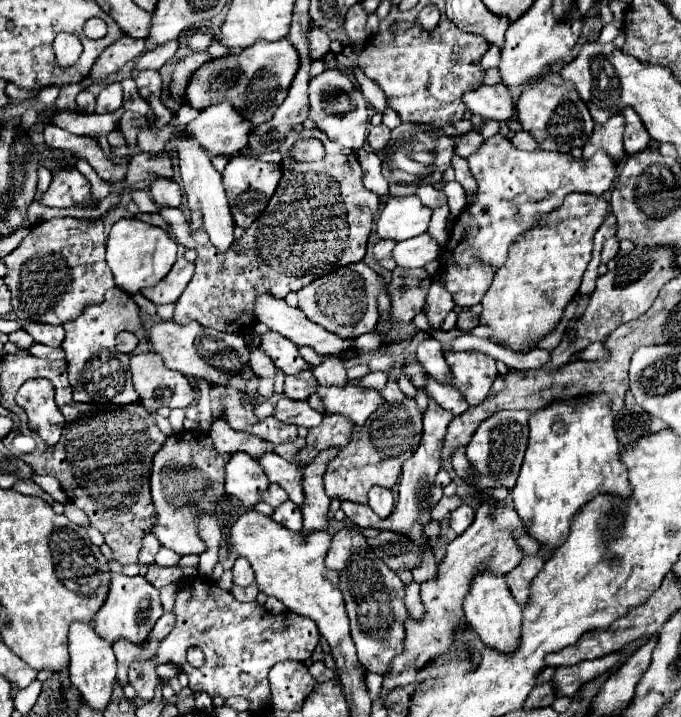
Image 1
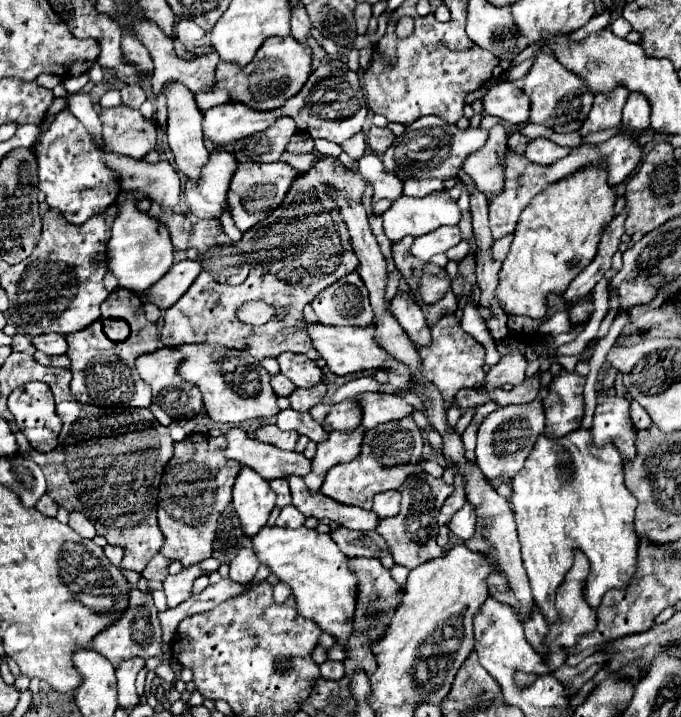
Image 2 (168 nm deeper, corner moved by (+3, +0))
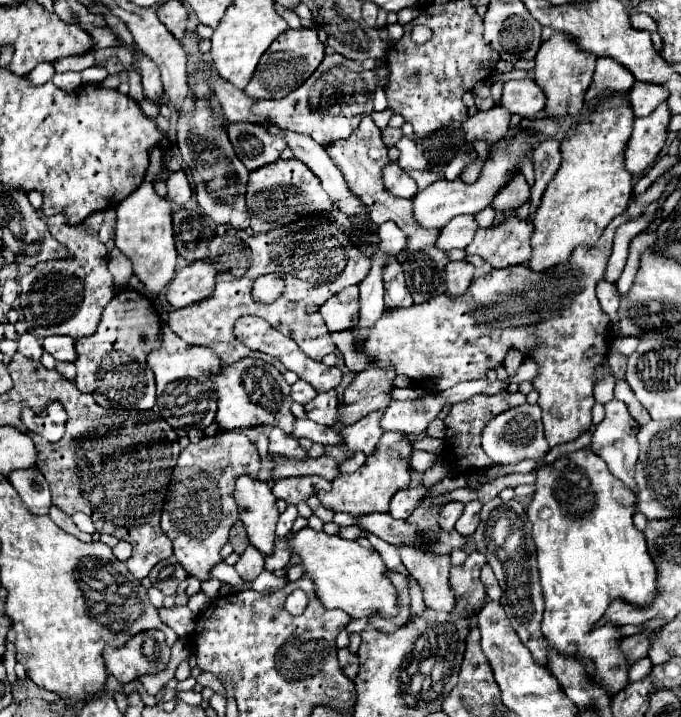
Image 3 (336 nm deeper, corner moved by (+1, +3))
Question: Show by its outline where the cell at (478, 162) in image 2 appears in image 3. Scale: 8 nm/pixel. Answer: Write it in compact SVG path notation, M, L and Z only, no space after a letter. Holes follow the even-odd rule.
M516 173L514 181L510 181L510 185L506 185L506 189L502 189L502 193L498 193L498 197L494 197L492 207L494 207L494 211L500 211L500 213L516 211L528 199L530 199L530 187L528 187L524 175Z

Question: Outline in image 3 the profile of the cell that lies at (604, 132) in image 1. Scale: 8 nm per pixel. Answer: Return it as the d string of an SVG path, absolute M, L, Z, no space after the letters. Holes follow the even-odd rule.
M598 57L594 79L588 93L628 93L634 85L634 75L626 67L610 57Z

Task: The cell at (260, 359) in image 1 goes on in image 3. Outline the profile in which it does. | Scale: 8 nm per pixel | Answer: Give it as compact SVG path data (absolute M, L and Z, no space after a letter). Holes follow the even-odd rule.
M302 379L292 385L292 399L294 399L296 403L300 403L300 405L306 405L306 403L312 401L316 395L318 395L318 393L316 393L306 381L302 381Z

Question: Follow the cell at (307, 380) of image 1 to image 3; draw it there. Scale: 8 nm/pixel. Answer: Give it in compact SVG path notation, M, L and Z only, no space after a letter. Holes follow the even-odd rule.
M336 391L320 393L314 401L306 403L306 415L312 421L318 421L322 425L334 427L338 423L338 395Z

